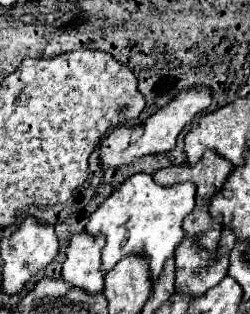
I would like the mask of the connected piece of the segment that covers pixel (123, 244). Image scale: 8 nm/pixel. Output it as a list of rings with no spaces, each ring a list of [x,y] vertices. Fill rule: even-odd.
[[[135,174],[131,176],[129,180],[125,180],[89,218],[85,230],[87,234],[91,236],[99,236],[103,234],[107,244],[103,248],[103,262],[101,262],[101,268],[103,272],[109,272],[115,268],[115,264],[125,258],[125,256],[147,256],[149,258],[149,272],[151,272],[151,278],[153,282],[159,280],[159,274],[163,272],[165,268],[165,262],[169,258],[173,258],[177,246],[181,244],[181,240],[185,238],[183,234],[183,218],[187,214],[191,214],[195,208],[195,186],[191,186],[191,182],[185,182],[185,184],[175,184],[175,186],[169,186],[169,188],[163,188],[163,186],[157,186],[153,182],[153,178],[149,174]]]

